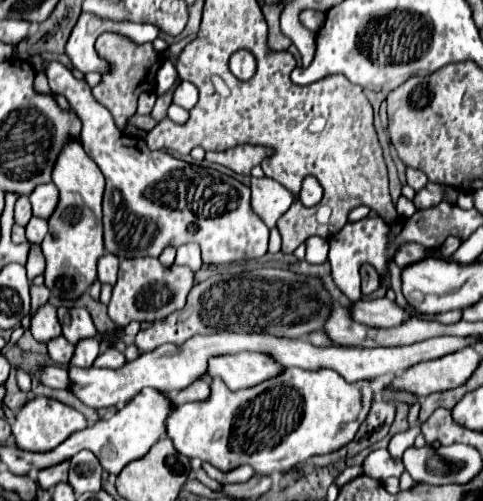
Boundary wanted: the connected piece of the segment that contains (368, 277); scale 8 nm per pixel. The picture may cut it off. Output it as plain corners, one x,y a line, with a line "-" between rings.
362,265
360,277
362,277
362,295
370,295
380,287
380,275
372,265

